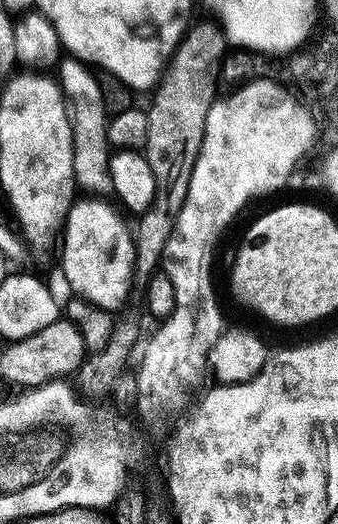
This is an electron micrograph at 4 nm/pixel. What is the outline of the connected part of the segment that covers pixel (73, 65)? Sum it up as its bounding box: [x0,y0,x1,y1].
[55,59,113,195]

